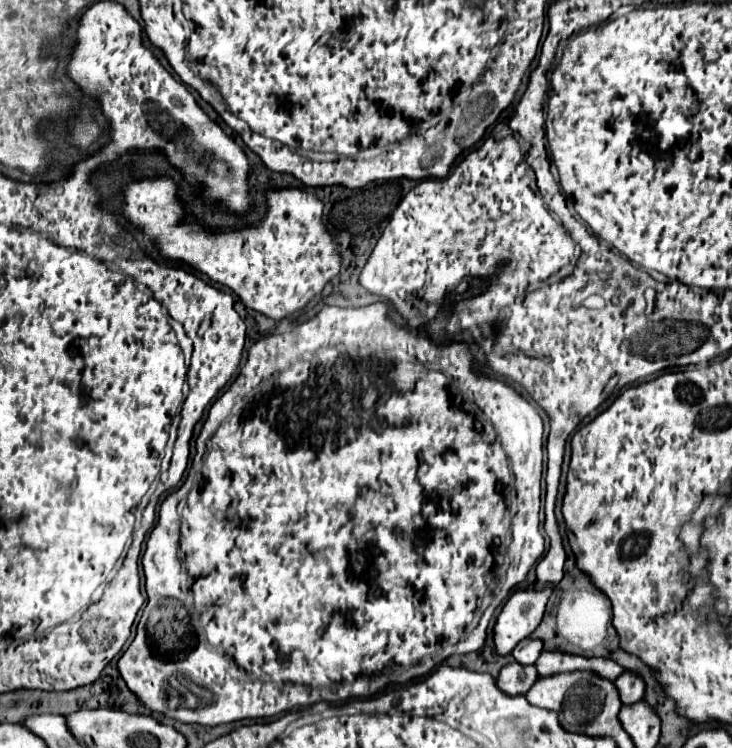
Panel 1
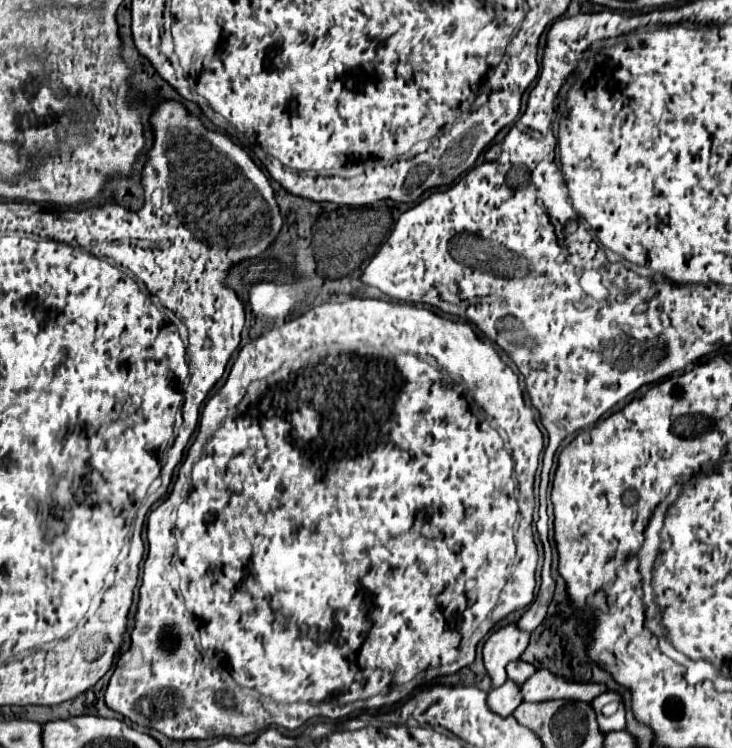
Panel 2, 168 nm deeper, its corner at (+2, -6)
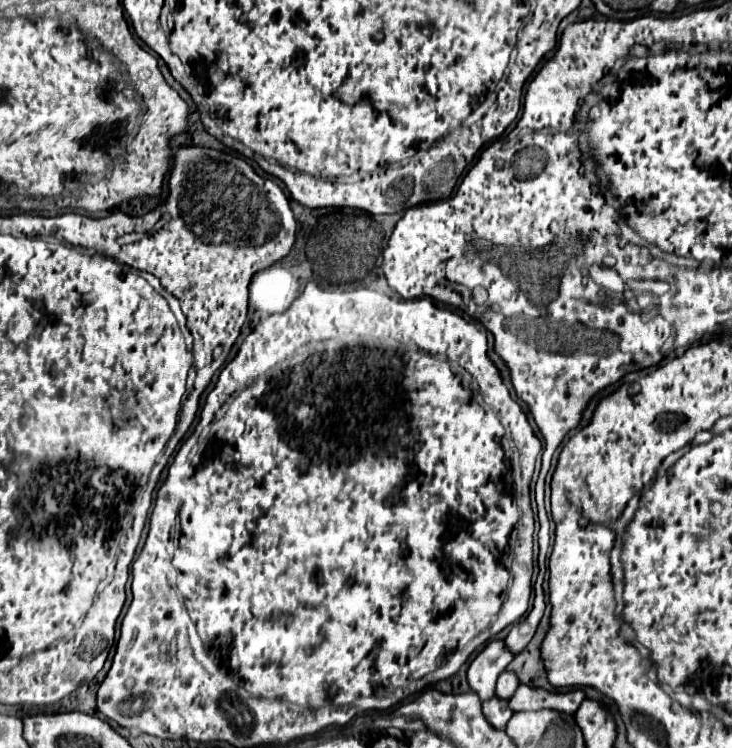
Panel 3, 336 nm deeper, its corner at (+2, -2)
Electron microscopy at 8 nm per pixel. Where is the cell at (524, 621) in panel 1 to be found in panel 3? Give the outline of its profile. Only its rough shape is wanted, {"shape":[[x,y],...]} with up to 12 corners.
{"shape":[[491,641],[471,663],[467,679],[481,701],[495,695],[495,681],[515,653]]}

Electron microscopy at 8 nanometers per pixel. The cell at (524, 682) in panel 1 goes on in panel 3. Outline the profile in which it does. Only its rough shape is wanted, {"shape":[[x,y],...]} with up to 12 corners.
{"shape":[[507,699],[483,701],[483,715],[497,729],[505,729],[513,711]]}

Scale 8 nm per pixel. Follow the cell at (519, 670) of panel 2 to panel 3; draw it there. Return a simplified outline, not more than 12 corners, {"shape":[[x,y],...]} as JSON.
{"shape":[[501,673],[497,697],[509,699],[519,681],[515,673]]}

